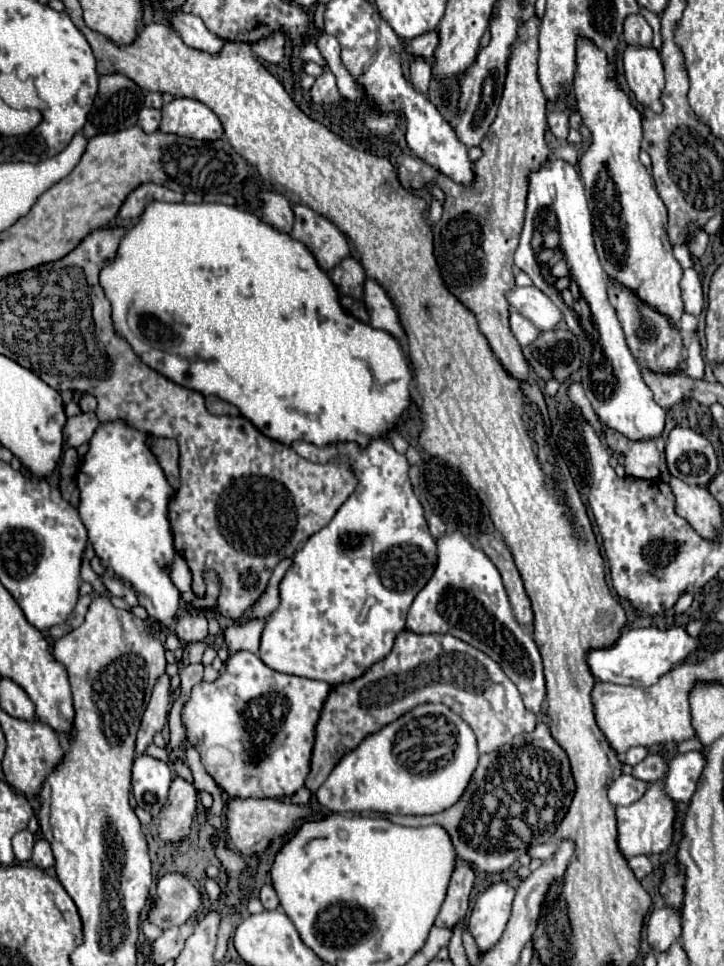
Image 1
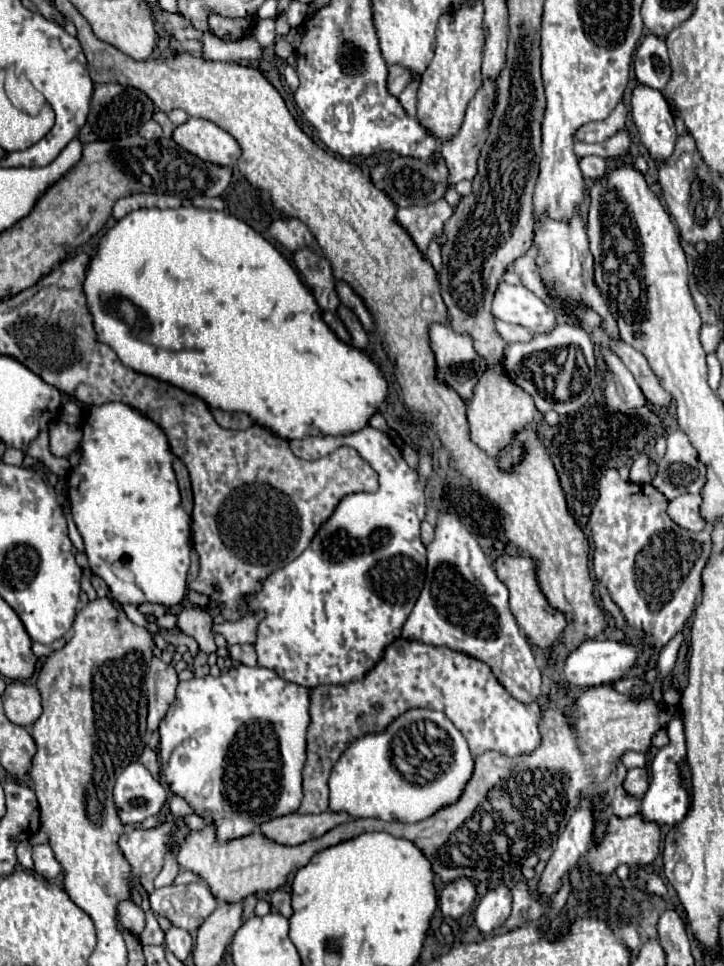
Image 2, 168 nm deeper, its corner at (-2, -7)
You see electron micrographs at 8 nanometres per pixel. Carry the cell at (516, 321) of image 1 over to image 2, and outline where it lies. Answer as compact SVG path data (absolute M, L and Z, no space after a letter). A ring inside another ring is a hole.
M501 320L495 322L495 330L505 342L527 342L531 338L531 332L525 330L523 326L515 326L515 324L501 322Z

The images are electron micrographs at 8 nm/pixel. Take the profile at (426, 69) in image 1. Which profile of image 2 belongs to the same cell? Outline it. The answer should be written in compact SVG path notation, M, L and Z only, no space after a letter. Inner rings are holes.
M419 78L417 82L409 82L407 88L399 94L399 104L403 106L403 110L407 112L407 116L415 118L415 104L417 104L417 86L419 86Z

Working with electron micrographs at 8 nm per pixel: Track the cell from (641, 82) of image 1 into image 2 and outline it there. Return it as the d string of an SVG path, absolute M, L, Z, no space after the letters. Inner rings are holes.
M637 86L633 90L633 122L639 130L639 138L647 148L649 156L657 164L665 164L673 154L677 132L675 122L659 90L649 90L649 86Z

